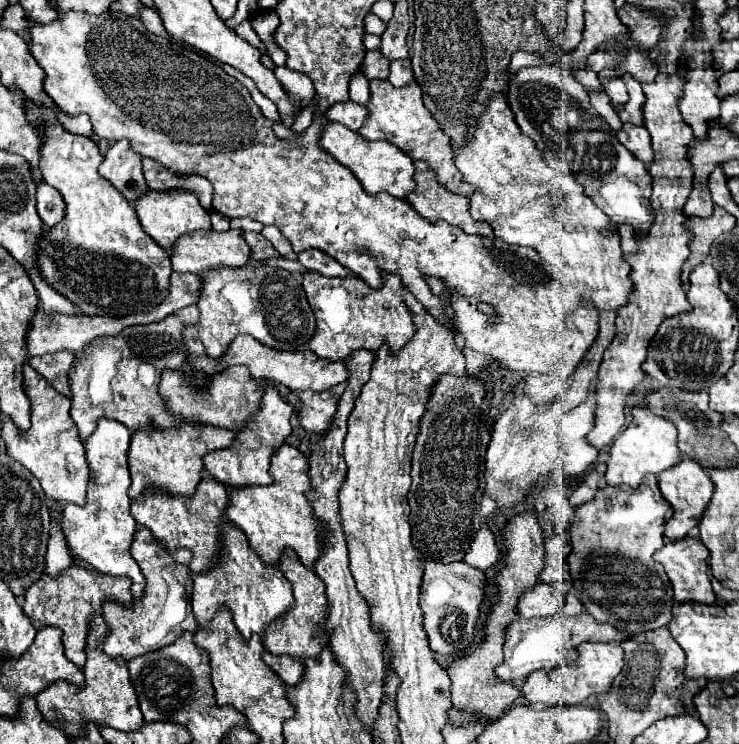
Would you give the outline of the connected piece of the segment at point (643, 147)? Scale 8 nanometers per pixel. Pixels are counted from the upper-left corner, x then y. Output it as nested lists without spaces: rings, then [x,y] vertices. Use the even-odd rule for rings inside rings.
[[[624,124],[622,130],[616,134],[618,142],[624,144],[634,156],[638,156],[646,166],[652,164],[654,160],[654,152],[650,146],[650,134],[644,126],[636,126],[636,124]]]

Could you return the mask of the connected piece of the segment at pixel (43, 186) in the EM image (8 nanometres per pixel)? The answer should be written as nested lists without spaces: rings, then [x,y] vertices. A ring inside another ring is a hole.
[[[44,180],[38,182],[38,214],[46,226],[58,224],[66,214],[66,206],[60,192]]]

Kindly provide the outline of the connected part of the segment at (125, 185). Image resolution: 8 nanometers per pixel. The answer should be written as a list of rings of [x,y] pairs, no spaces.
[[[126,140],[116,142],[106,152],[98,172],[110,180],[128,202],[136,202],[136,198],[148,190],[142,174],[142,158],[136,152],[130,152]]]

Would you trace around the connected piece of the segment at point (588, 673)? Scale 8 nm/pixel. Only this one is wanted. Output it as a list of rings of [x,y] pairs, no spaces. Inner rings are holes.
[[[586,642],[578,646],[578,658],[572,664],[556,666],[552,670],[532,672],[526,678],[526,684],[522,686],[522,694],[530,704],[542,704],[542,706],[582,704],[588,696],[606,692],[622,668],[624,668],[624,650],[620,644]]]

